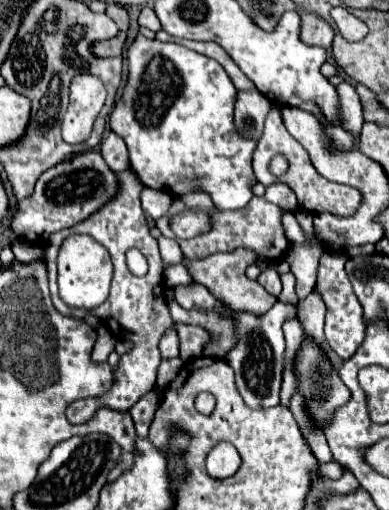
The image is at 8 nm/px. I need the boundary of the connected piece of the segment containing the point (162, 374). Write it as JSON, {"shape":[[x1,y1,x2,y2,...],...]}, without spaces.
{"shape":[[178,357,169,360,163,359,158,367,156,389,162,391,167,387,178,375,180,367,182,367,182,359,178,359]]}

